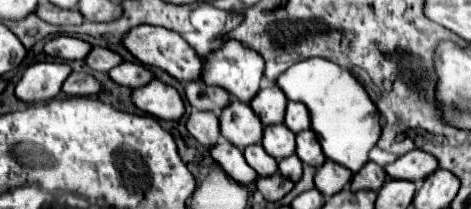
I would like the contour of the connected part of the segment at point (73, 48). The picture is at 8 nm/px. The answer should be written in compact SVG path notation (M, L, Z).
M55 36L49 42L45 42L43 52L51 58L61 60L83 60L91 50L89 42L83 42L73 36Z

